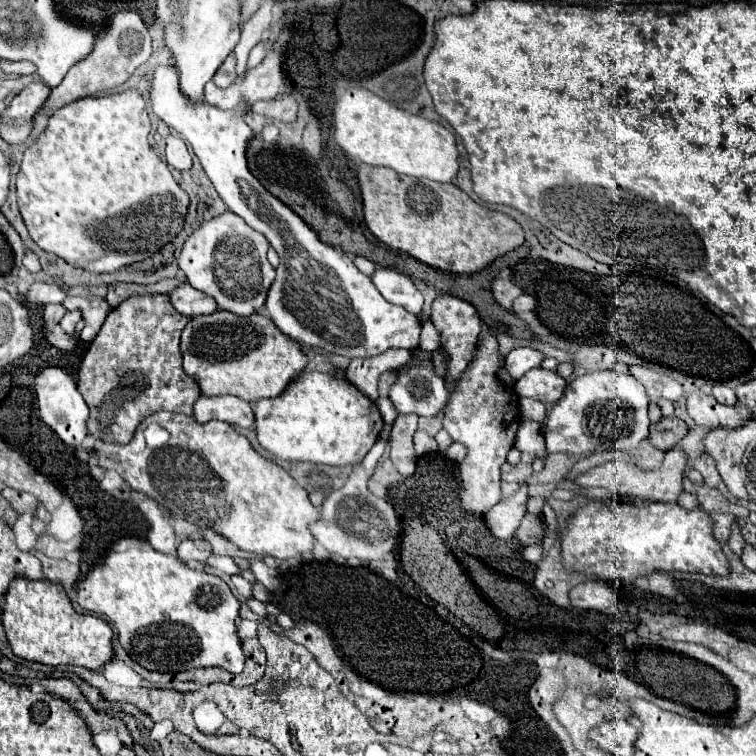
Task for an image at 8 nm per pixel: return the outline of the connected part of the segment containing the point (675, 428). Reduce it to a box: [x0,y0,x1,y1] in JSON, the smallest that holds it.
[648,416,688,450]

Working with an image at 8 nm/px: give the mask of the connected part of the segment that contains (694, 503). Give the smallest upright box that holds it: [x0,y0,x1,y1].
[676,490,698,510]

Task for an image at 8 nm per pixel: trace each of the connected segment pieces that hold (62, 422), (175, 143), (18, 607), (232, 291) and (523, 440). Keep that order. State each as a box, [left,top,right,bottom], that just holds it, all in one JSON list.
[[36,368,88,446],[166,134,192,170],[2,580,114,670],[178,210,276,316],[514,418,546,458]]

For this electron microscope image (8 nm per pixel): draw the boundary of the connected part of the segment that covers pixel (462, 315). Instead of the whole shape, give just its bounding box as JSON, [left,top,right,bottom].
[430,294,482,380]

